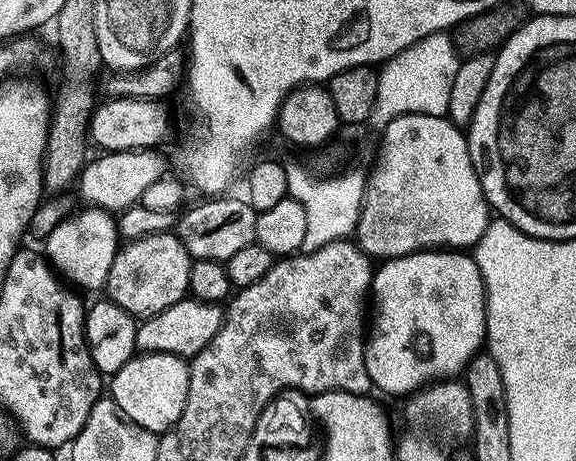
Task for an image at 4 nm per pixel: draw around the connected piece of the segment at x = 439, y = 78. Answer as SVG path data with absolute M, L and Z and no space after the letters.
M449 32L433 33L420 39L378 69L375 114L423 113L447 116L448 94L452 91L452 79L456 79L459 64L460 58Z

